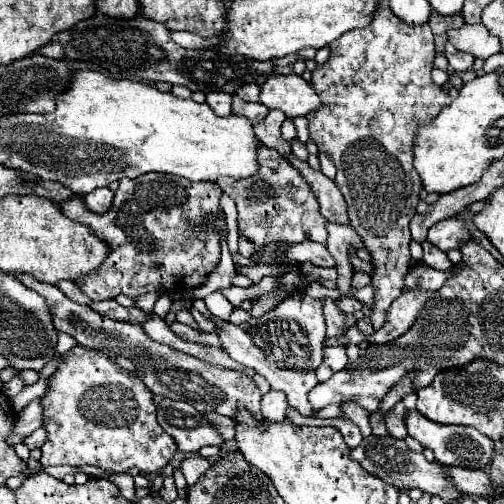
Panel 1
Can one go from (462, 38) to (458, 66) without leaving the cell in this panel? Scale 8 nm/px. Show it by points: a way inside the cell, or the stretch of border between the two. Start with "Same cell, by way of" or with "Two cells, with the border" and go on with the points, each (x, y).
Two cells, with the border (448, 42), (451, 42), (456, 47), (456, 50), (472, 54), (472, 56), (474, 56), (475, 59)

